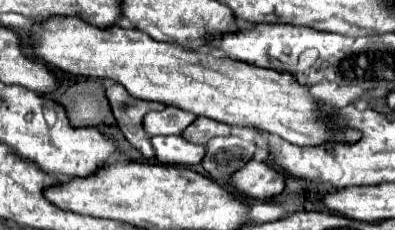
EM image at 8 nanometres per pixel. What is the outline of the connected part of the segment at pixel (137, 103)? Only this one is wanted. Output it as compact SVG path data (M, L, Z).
M112 83L106 89L108 101L112 105L114 117L118 121L118 127L126 135L126 139L148 159L154 157L154 149L150 145L150 135L142 129L142 119L148 111L162 111L162 103L150 103L132 97L122 85Z

